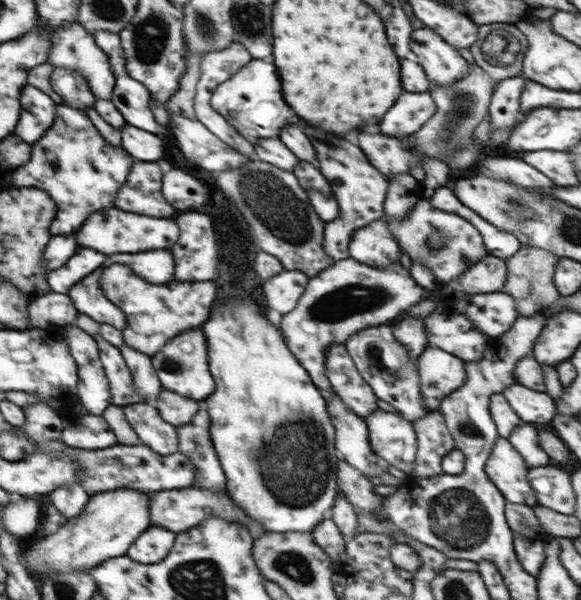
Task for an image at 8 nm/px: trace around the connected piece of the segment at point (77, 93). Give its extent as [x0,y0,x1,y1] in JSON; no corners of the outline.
[49,67,95,110]

